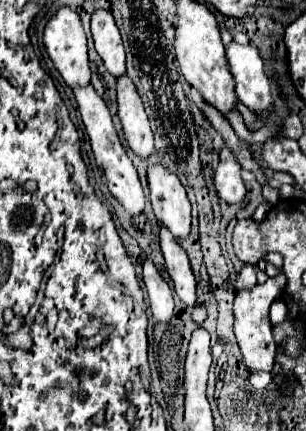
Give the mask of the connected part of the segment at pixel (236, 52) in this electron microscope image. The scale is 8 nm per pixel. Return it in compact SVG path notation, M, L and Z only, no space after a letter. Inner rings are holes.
M231 42L227 46L227 60L231 66L231 74L237 82L239 100L253 112L267 112L271 108L271 84L263 72L263 60L255 46Z

